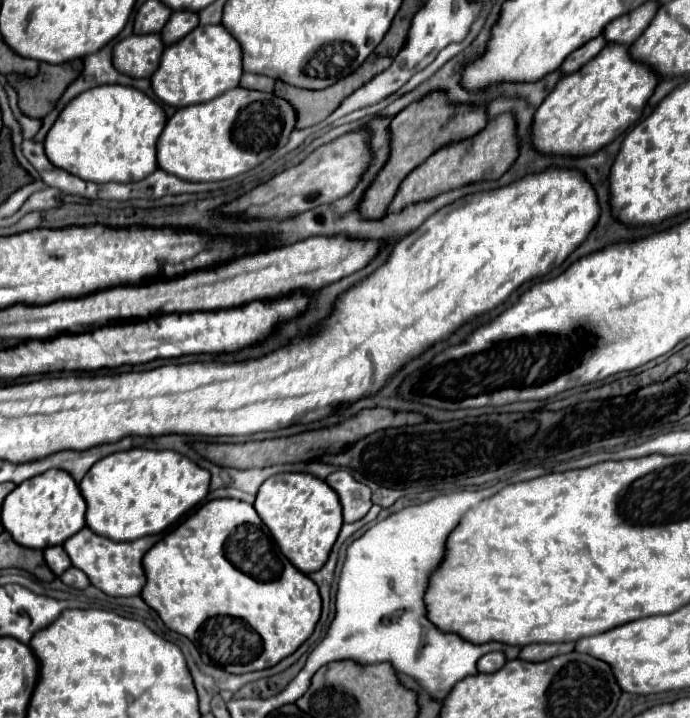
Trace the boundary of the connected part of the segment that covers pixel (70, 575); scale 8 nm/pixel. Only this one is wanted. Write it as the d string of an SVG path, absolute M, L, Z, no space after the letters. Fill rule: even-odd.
M71 567L71 569L67 569L61 577L59 577L65 585L69 585L69 587L75 587L75 589L85 589L87 585L89 585L89 579L87 579L87 575L83 573L83 571L79 571L79 569L75 569L75 567Z

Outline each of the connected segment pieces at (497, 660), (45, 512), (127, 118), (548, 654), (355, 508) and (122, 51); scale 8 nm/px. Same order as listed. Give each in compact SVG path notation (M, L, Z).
M493 651L493 653L487 653L483 655L479 661L477 661L477 669L481 673L493 673L497 669L501 669L505 665L505 653L503 651Z
M49 469L41 475L35 475L33 479L23 481L15 487L15 491L9 497L5 497L1 521L15 539L15 543L21 543L23 547L63 545L71 535L85 527L85 499L79 491L79 485L73 481L69 473L61 469Z
M99 85L77 95L59 115L45 139L45 153L55 167L85 181L109 183L145 179L157 167L157 139L167 115L143 91L125 85Z
M531 643L531 645L525 645L519 653L519 659L525 659L525 661L545 661L545 659L551 659L555 655L563 655L563 653L569 653L575 649L575 643Z
M335 471L327 477L327 483L337 491L343 505L343 521L353 523L365 517L371 509L371 491L367 485L355 481L347 471Z
M159 33L131 35L115 45L113 65L129 77L151 77L159 69L165 43Z

